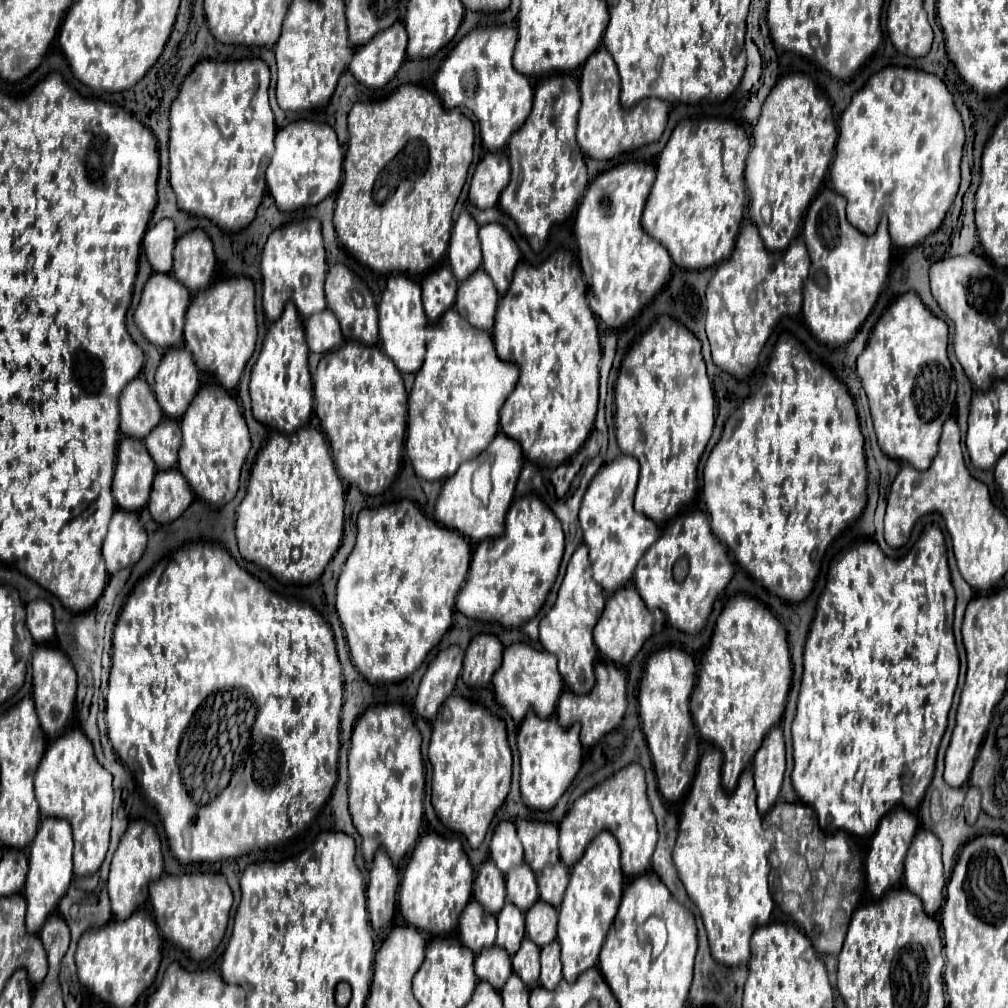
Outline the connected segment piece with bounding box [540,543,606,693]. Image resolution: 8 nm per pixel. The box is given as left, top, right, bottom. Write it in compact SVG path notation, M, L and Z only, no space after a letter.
M582 543L568 561L566 575L558 589L558 597L546 617L540 621L540 643L544 651L558 657L558 669L568 685L576 693L588 693L594 681L594 663L598 659L598 649L592 639L592 629L598 621L598 615L604 609L606 599L602 597L602 587L590 575L588 547Z

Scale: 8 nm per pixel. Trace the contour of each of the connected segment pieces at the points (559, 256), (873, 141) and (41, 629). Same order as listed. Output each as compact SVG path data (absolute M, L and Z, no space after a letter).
M559 249L540 265L520 261L510 289L498 301L492 335L498 357L506 359L504 353L508 353L508 359L520 365L518 385L500 411L502 431L520 443L530 461L546 467L564 463L582 447L592 431L598 405L598 365L602 357L598 321L588 307L586 285L576 257L566 249Z
M884 67L874 73L852 97L840 117L840 135L836 157L830 169L830 181L836 193L848 201L848 221L862 233L876 231L876 223L886 217L894 245L912 247L942 225L960 185L960 159L964 147L962 117L954 107L954 97L944 81L922 69Z
M36 599L26 605L26 625L36 643L48 643L54 637L54 611L50 603Z

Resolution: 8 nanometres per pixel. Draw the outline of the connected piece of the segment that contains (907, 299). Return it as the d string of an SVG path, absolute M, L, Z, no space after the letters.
M908 291L900 295L878 319L870 333L870 339L856 361L856 371L862 379L862 387L868 395L868 405L874 421L874 431L880 449L890 459L908 461L916 469L926 469L932 457L938 453L938 439L942 423L952 417L952 407L956 405L956 381L952 365L948 361L948 325L934 317L932 311L920 301L918 293Z

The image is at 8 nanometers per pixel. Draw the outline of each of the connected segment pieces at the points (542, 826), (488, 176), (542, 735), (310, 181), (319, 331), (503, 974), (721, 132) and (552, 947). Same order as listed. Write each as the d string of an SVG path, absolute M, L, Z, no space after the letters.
M516 821L518 839L524 847L524 861L540 873L544 865L552 865L560 859L558 853L558 827L550 821Z
M504 151L488 153L478 165L472 175L470 183L470 199L476 207L488 209L498 205L500 193L508 185L510 165L508 155Z
M532 709L526 713L518 729L518 751L522 763L520 791L528 807L548 811L568 789L582 763L582 743L578 735L580 725L564 729L556 719L540 719Z
M294 121L276 133L276 151L266 169L268 193L274 197L280 211L296 211L306 205L316 205L338 187L342 161L344 151L332 125Z
M328 307L316 315L310 315L304 321L304 331L306 331L308 347L314 353L326 353L338 349L344 343L340 323Z
M494 945L490 949L482 949L476 957L476 975L500 991L500 985L504 985L504 981L512 975L510 955L504 947Z
M702 118L700 121L682 119L666 147L658 157L658 171L652 191L646 199L642 213L644 231L656 241L664 243L672 261L684 269L706 269L718 265L732 253L736 233L746 205L746 185L744 185L744 167L750 151L750 137L746 129L738 123L719 118Z
M552 941L540 949L540 985L546 989L554 989L562 979L562 961L560 961L560 943Z

